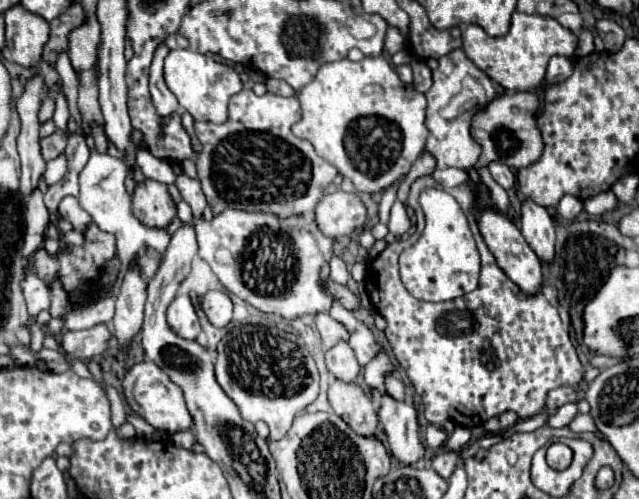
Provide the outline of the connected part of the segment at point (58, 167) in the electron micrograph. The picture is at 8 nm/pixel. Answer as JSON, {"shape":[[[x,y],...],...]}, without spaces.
{"shape":[[[58,155],[56,159],[46,163],[46,171],[44,171],[44,179],[48,185],[58,183],[62,177],[66,175],[66,155]]]}

